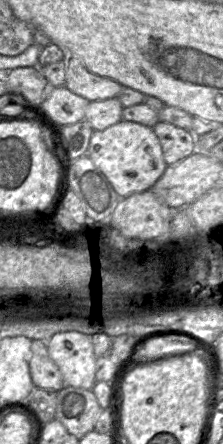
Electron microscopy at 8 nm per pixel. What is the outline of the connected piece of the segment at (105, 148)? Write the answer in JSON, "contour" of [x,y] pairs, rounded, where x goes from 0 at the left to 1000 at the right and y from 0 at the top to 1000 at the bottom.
{"contour":[[[543,270],[475,291],[426,293],[381,349],[466,390],[538,444],[673,428],[749,376],[686,291],[596,273]]]}

